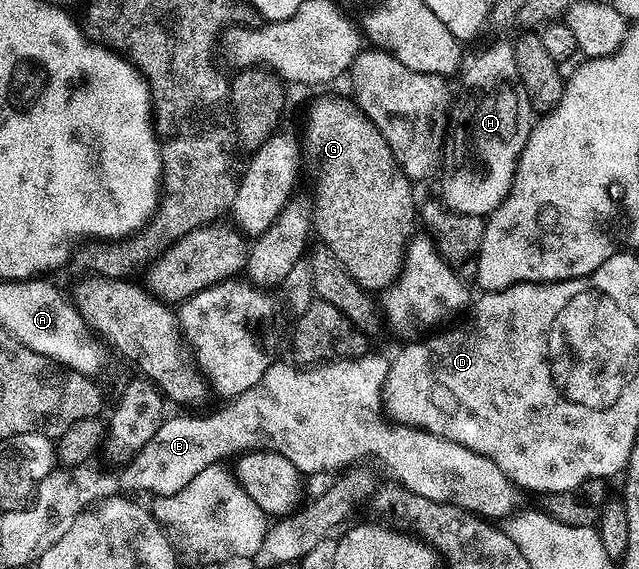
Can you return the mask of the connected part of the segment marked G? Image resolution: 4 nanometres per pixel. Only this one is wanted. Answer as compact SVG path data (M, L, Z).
M319 98L308 108L307 127L301 135L301 154L306 169L308 166L315 177L309 207L314 237L341 260L345 272L353 276L358 286L368 292L385 290L403 267L403 253L413 237L415 222L417 226L417 202L415 206L415 198L411 195L412 179L397 164L385 136L377 132L354 101L346 102L343 98Z

